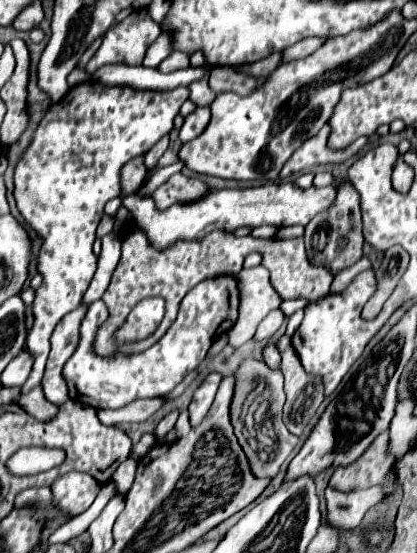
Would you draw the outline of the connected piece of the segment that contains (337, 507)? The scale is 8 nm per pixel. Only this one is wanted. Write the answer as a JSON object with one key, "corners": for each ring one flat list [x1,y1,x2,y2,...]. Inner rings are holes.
{"corners":[[327,486,325,488,325,500,327,500,325,520,339,530,353,530,361,524,361,518,365,516,365,512,373,504,377,504,377,498,381,498,381,492,377,488,341,492]]}

